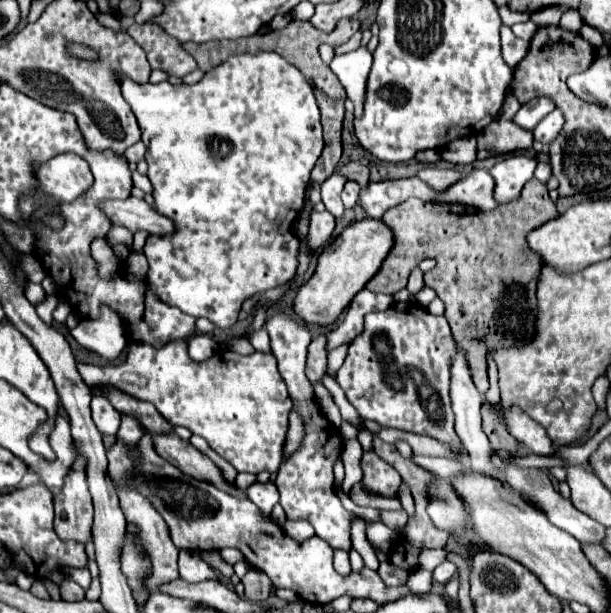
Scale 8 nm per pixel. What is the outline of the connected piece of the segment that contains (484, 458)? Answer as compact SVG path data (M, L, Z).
M456 344L456 354L452 356L452 364L450 364L450 400L452 400L452 410L454 410L454 430L458 432L458 438L462 440L464 448L470 452L470 468L478 474L488 474L492 478L498 478L504 482L504 474L498 472L492 464L490 464L490 444L486 440L486 434L482 432L482 418L480 418L480 406L482 406L482 396L476 390L474 382L472 382L472 374L468 368L468 360L466 360L466 350L460 348Z

